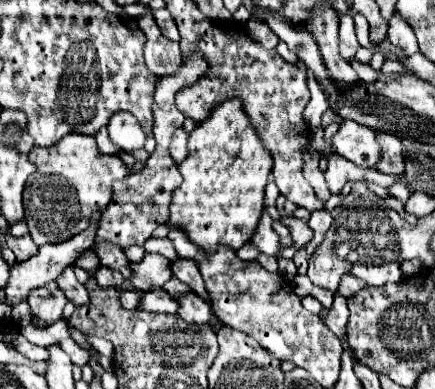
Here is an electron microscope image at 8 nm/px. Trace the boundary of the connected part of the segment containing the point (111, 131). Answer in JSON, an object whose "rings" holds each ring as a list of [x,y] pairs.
{"rings":[[[128,113],[112,115],[108,123],[108,135],[110,135],[110,141],[116,143],[122,151],[142,149],[146,141],[146,135],[142,133],[140,123],[136,123],[136,117]]]}

